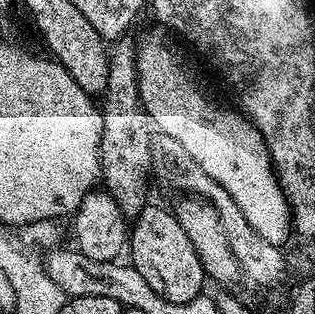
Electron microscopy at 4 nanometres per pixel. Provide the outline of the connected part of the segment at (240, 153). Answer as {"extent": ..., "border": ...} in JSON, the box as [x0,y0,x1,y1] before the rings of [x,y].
{"extent":[137,43,292,247],"border":[[[142,43],[137,48],[138,58],[138,89],[143,110],[150,115],[153,126],[161,134],[173,137],[185,151],[192,156],[192,161],[212,177],[240,205],[240,213],[272,245],[282,247],[285,239],[292,235],[292,216],[290,204],[278,184],[278,176],[274,174],[274,164],[270,161],[270,151],[258,128],[237,110],[229,111],[226,107],[218,107],[214,99],[206,96],[198,79],[178,60],[178,55],[166,43]]]}

